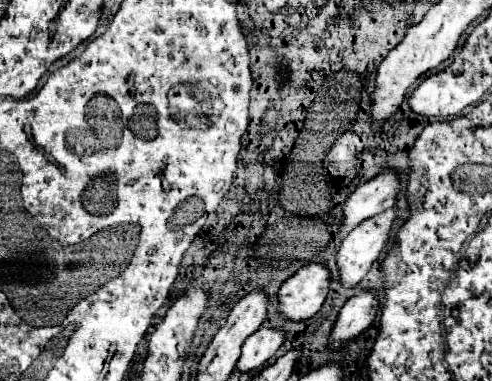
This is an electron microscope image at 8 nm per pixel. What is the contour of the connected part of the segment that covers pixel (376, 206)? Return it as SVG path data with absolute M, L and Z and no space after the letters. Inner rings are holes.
M382 170L370 182L360 184L344 202L342 206L342 224L340 224L340 238L344 240L360 222L372 218L396 202L398 192L398 176L392 170Z

